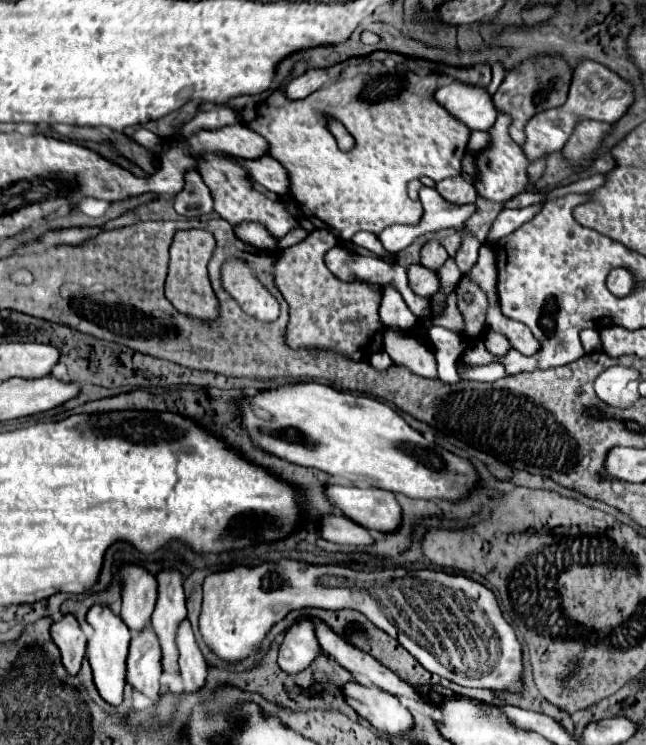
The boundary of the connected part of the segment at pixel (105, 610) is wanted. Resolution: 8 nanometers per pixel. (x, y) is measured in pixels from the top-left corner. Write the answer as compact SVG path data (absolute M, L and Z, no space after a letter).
M93 605L87 613L87 621L93 627L93 637L87 643L89 663L93 669L93 681L109 705L117 707L123 703L123 689L125 689L125 675L127 675L127 655L129 655L129 643L131 643L131 631L129 627L117 617L109 607L105 605Z

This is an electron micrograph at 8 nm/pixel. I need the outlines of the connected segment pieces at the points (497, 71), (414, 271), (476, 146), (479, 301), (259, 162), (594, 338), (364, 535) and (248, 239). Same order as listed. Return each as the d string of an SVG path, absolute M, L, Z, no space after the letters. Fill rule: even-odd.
M496 63L492 67L492 79L490 84L487 86L487 91L489 91L489 94L493 96L495 92L497 91L499 85L502 83L503 79L505 77L505 72L503 69L503 66L500 63Z
M421 263L409 265L407 277L409 277L409 285L411 285L413 293L423 299L433 299L433 295L441 291L441 279L439 279L437 271L433 271Z
M472 131L469 142L467 144L467 152L474 153L489 145L491 138L488 132L484 131Z
M463 277L461 283L457 285L457 305L465 317L465 333L471 337L479 335L486 320L487 297L485 297L485 293L473 281ZM465 293L473 295L473 299L469 303L463 299Z
M263 155L259 159L241 159L241 157L232 158L239 165L243 165L243 169L247 171L251 183L259 183L263 187L267 187L269 191L277 193L277 195L289 195L289 181L287 181L287 173L283 169L283 165L279 165L273 157Z
M583 329L583 331L581 331L581 345L583 345L585 353L599 351L599 349L601 349L599 331L595 331L595 329Z
M325 515L321 521L321 537L331 543L369 547L373 545L373 533L345 515Z
M243 221L243 223L235 225L233 231L235 231L235 235L237 235L243 243L247 243L247 245L251 245L251 247L257 247L259 251L267 251L267 253L277 251L279 239L277 239L275 235L271 235L269 229L267 229L263 223Z

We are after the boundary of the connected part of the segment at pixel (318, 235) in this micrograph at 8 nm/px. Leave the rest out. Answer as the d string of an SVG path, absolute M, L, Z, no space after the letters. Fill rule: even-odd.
M315 229L305 241L301 241L301 243L297 243L297 245L293 245L293 247L289 247L289 249L283 249L283 251L279 251L279 257L275 259L275 263L273 263L273 279L275 279L275 285L277 285L277 289L281 291L281 295L283 295L283 299L289 303L289 309L291 309L291 321L287 323L287 329L285 329L285 343L291 347L291 349L307 349L307 351L333 351L333 353L337 353L337 355L343 355L343 357L347 357L347 359L351 359L351 361L367 361L375 351L381 351L383 349L383 333L385 333L385 325L381 323L381 317L379 317L379 303L381 303L381 287L379 285L369 285L369 283L353 283L353 285L349 285L349 283L339 283L339 279L335 279L333 275L331 275L331 271L325 267L325 261L323 261L323 257L325 257L326 251L331 249L337 245L337 238L333 233L327 231L327 229Z

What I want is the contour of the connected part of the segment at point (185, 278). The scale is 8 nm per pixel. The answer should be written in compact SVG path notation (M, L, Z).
M191 229L191 231L179 231L175 235L171 245L171 263L165 283L165 297L171 301L171 305L175 305L179 313L191 319L211 323L219 319L219 301L215 299L215 293L207 277L207 243L195 243L195 241L209 241L209 233L201 229Z

